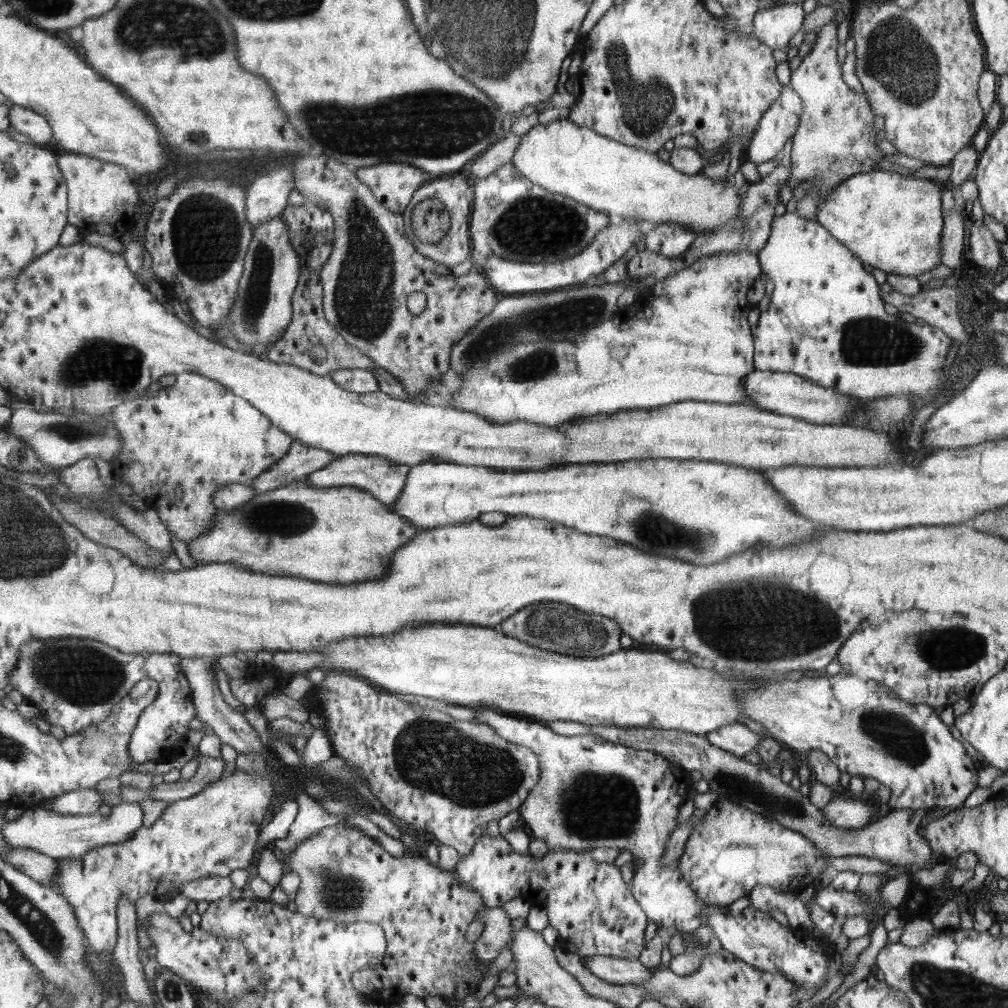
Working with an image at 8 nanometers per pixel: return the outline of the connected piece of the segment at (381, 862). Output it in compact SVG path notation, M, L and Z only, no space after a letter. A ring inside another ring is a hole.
M344 822L336 823L335 826L324 827L316 835L312 835L312 837L302 841L291 855L286 854L286 858L283 860L283 864L285 863L286 866L290 864L290 868L292 868L291 872L296 872L301 880L294 900L296 912L302 913L306 917L313 917L316 920L332 920L336 924L350 924L356 922L356 920L362 920L365 923L382 924L388 940L388 952L385 953L385 958L382 959L381 964L381 966L384 966L384 970L386 970L384 972L386 978L390 980L386 990L412 990L412 992L401 992L402 996L405 996L405 994L414 994L414 996L419 996L421 999L426 998L426 996L438 996L438 994L442 994L442 998L450 1003L460 1002L468 994L475 995L478 992L480 982L482 982L484 974L488 972L493 962L482 962L477 957L475 942L466 940L465 932L468 930L470 924L476 920L476 914L484 904L484 901L475 889L464 885L457 878L455 871L441 869L437 864L432 863L430 860L426 861L423 857L414 857L411 855L400 858L393 857L387 850L382 848L382 845L376 839L367 836L358 828L353 828Z

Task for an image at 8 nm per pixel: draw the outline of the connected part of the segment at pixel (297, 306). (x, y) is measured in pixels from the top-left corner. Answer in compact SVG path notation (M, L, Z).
M307 269L302 273L298 288L293 293L293 320L281 338L272 344L265 357L272 362L294 365L320 376L330 376L331 372L344 368L374 370L376 366L370 357L362 354L355 346L349 345L326 320L319 273Z

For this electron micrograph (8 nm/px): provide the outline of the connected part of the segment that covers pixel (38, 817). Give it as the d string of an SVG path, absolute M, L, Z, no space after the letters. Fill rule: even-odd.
M121 802L112 807L106 817L98 812L91 815L64 815L38 807L25 810L16 821L8 821L1 832L14 848L35 850L58 861L72 860L84 856L93 848L128 840L142 826L143 814L140 803Z

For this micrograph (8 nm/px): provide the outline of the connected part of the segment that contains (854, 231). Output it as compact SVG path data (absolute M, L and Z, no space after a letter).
M873 170L868 173L862 173L844 180L838 185L826 198L820 201L817 205L816 221L826 228L826 231L838 242L841 242L856 258L859 258L864 264L870 264L873 268L889 272L890 274L899 274L900 276L916 277L919 274L932 270L935 266L941 264L941 240L942 228L944 226L944 216L942 216L942 185L932 179L912 178L910 176L887 172L883 170Z

